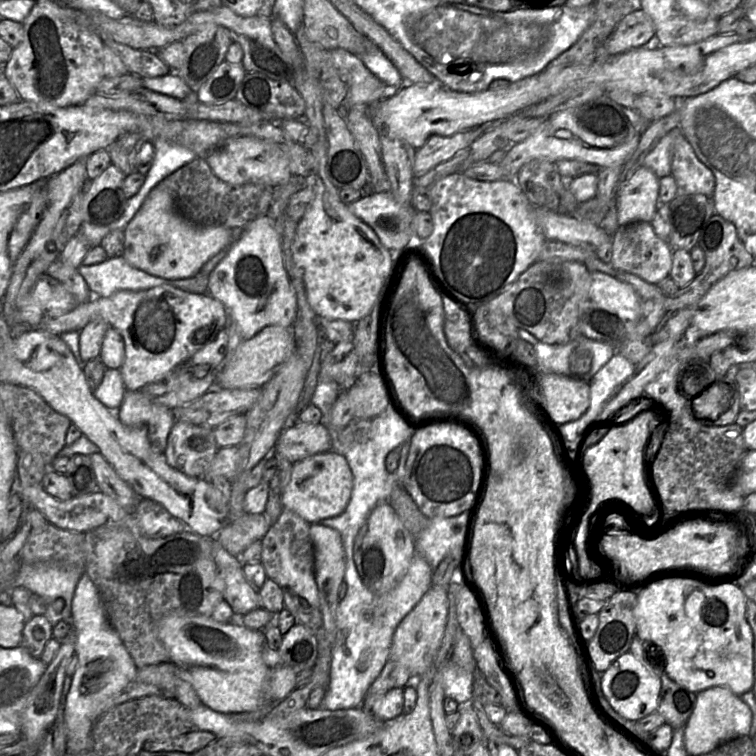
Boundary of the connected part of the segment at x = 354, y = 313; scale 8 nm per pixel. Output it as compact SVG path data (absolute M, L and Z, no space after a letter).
M308 176L315 198L298 222L292 246L293 262L301 272L307 300L319 319L352 323L365 317L387 281L397 255L388 250L375 231L341 201L340 190L329 178Z

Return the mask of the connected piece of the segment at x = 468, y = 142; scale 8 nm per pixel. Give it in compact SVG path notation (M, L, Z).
M482 124L481 126L473 130L467 130L461 133L457 133L450 137L431 137L422 148L417 149L413 164L414 177L423 176L433 168L436 168L438 165L451 160L462 151L470 151L472 144L493 125L495 124Z

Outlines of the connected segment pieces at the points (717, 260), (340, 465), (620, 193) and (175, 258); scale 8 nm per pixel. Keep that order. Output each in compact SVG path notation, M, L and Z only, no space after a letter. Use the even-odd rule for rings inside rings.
M714 214L704 225L697 246L700 247L705 254L705 266L700 273L696 274L691 283L681 288L672 296L665 294L657 285L651 284L632 273L617 270L615 277L619 281L630 285L643 301L649 299L662 301L666 312L669 312L685 307L696 306L699 300L717 281L732 271L753 265L755 261L754 256L746 249L744 243L740 239L735 225L717 214Z
M337 451L314 454L292 465L291 477L282 492L282 505L310 524L340 515L351 498L353 475L345 456Z
M641 167L618 189L614 205L620 228L652 221L659 206L659 181L651 169Z
M161 182L146 196L140 208L124 228L122 257L133 267L165 279L193 277L200 268L225 247L230 247L231 229L222 226L198 226L181 218L174 198Z

